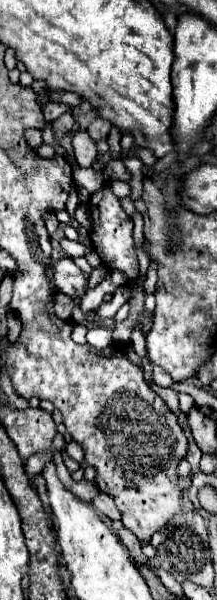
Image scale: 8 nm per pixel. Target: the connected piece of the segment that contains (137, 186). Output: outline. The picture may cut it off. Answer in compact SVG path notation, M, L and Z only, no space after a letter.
M127 157L126 159L123 160L123 163L124 163L126 169L128 170L128 172L131 174L131 179L128 181L128 183L131 186L130 198L133 201L136 201L140 198L140 196L143 192L143 188L142 188L143 163L137 157Z

